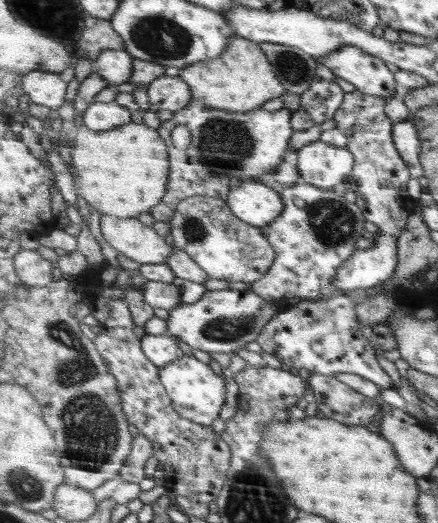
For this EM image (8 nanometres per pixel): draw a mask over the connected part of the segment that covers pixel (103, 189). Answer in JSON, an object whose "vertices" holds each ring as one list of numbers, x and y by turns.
{"vertices":[[83,122,74,137,72,164,76,169,74,176,76,194,84,198,94,210,102,215,135,218,143,212,151,213,161,204,163,197,170,189,171,155,170,147,159,132,159,128,132,122,113,130,96,131,91,130]]}

